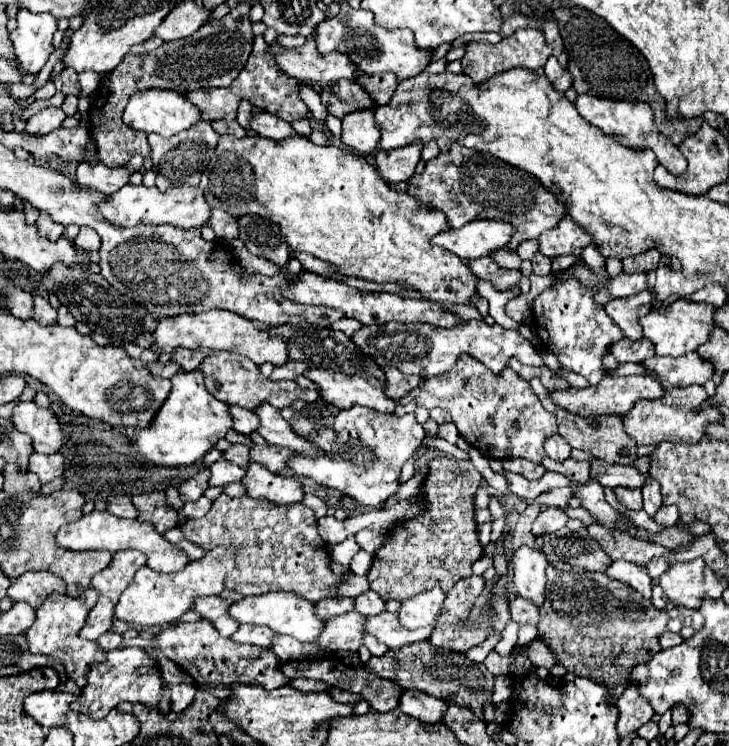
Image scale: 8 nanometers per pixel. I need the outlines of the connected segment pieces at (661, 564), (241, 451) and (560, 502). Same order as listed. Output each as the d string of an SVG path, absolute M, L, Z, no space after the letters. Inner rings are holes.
M660 557L660 559L652 559L652 561L650 561L646 567L648 567L650 577L652 577L654 581L658 581L658 579L660 579L660 575L662 575L664 571L668 571L670 563L668 563L664 557Z
M232 445L232 447L224 453L224 457L226 457L228 461L232 461L232 463L244 467L244 469L248 469L248 463L250 463L250 449L248 449L246 445Z
M552 489L552 491L546 491L542 493L536 503L538 505L544 505L544 507L560 507L562 509L566 508L568 502L572 499L572 491L564 491L564 489ZM570 495L570 497L568 497ZM568 497L568 499L566 499Z

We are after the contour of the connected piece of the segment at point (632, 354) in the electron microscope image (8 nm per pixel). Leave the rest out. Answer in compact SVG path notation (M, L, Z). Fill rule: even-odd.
M622 339L616 345L612 345L612 355L620 361L632 361L632 363L642 363L644 359L650 359L652 355L656 355L652 351L652 343L648 343L648 339L642 341L632 341L632 339Z

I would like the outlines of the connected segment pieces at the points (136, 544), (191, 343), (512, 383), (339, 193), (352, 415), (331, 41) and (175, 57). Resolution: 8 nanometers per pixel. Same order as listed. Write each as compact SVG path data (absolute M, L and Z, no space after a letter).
M92 511L88 515L82 515L78 521L68 523L60 527L56 541L60 547L66 547L70 551L94 551L94 549L104 549L110 553L124 551L124 549L138 549L148 555L148 567L158 571L158 573L176 573L188 565L188 555L174 543L166 541L154 527L152 523L144 523L138 519L120 519L114 517L108 511Z
M206 311L202 315L178 315L178 317L166 317L158 323L158 329L154 331L156 343L152 345L152 351L160 353L172 353L176 347L186 349L218 349L218 351L232 351L240 353L248 359L252 359L256 365L272 363L272 365L286 365L288 359L288 347L282 337L270 337L268 329L260 329L250 319L244 319L232 311Z
M462 355L450 371L426 379L424 385L410 391L400 403L406 405L408 401L416 401L418 407L428 411L436 407L446 409L460 435L488 459L522 457L540 463L544 457L544 439L558 433L554 413L542 407L524 379L510 367L492 373L468 355Z
M222 135L220 137L220 145L216 147L216 157L212 159L212 163L208 165L208 169L202 173L202 179L200 179L200 189L204 191L204 197L208 201L210 207L220 207L232 215L246 215L246 213L254 213L254 215L260 215L260 217L266 217L270 219L272 223L280 225L282 229L282 235L286 237L288 245L296 251L306 251L306 253L312 253L314 257L334 265L338 269L340 275L348 275L348 277L360 277L360 279L366 279L366 281L374 281L374 283L396 283L404 289L412 289L412 291L418 291L424 299L428 301L436 301L436 303L450 303L450 305L468 305L470 299L476 295L476 275L470 271L468 263L462 261L460 257L452 255L450 251L442 249L442 247L434 247L430 243L430 239L434 235L438 235L440 231L448 231L450 225L448 225L448 219L442 211L428 211L418 199L412 199L408 193L400 193L400 191L392 191L388 187L388 183L380 177L380 173L360 155L354 155L346 149L338 149L338 147L318 147L314 145L312 141L308 141L306 137L292 137L292 139L284 139L282 143L276 143L272 139L264 139L264 137L246 137L246 139L236 139L232 135Z
M314 403L314 409L320 413L320 419L326 417L326 427L318 425L320 419L310 419L302 413L294 415L292 427L298 435L314 441L320 449L326 451L324 457L294 457L288 461L288 467L300 475L310 477L316 483L336 489L340 493L350 495L356 503L374 509L382 507L400 487L400 471L408 457L416 451L420 441L426 437L422 425L414 419L414 415L388 415L368 407L354 405L352 409L342 409L336 415L334 409L322 407Z
M340 5L340 13L332 19L322 21L316 27L316 43L318 49L328 51L340 51L348 55L364 73L378 75L384 71L396 73L398 81L404 81L408 77L416 77L422 73L432 57L432 49L420 49L414 43L414 35L408 29L384 29L374 23L372 11L366 9L352 9L350 5Z
M240 3L226 17L204 23L188 39L162 43L158 49L144 55L128 53L122 63L110 71L98 89L98 95L88 109L90 133L96 143L96 153L106 167L122 167L134 153L148 155L150 147L146 143L146 133L126 127L122 121L128 97L136 91L146 89L170 89L170 91L196 91L196 89L216 89L228 87L242 71L250 51L252 51L252 23L248 19L250 3Z

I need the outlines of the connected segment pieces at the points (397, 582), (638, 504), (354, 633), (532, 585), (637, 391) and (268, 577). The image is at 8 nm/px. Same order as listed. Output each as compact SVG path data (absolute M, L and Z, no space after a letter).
M434 457L428 463L424 481L424 513L398 523L388 541L376 551L368 581L384 601L410 599L432 587L442 587L446 593L464 577L472 575L472 563L484 555L478 541L474 521L474 493L482 475L466 461L450 461L448 457Z
M616 487L614 495L626 509L630 509L630 511L640 511L642 509L642 493L640 493L640 489Z
M356 611L332 617L326 621L318 645L332 651L358 651L364 645L364 617Z
M520 547L514 557L514 587L520 593L520 597L532 601L536 607L542 607L544 603L544 587L546 587L546 555L530 549L530 547Z
M606 375L596 387L586 387L586 389L566 389L566 391L554 391L550 393L550 397L554 399L556 405L568 409L570 413L578 413L582 417L590 417L590 415L620 415L624 417L640 399L658 399L660 395L664 395L662 383L652 379L652 377L642 377L642 375L634 375L634 377L618 377L618 375Z
M220 495L208 515L200 519L188 519L180 525L186 539L192 539L196 545L204 549L214 549L216 545L232 545L236 551L236 569L226 577L226 589L234 589L242 595L264 595L268 591L292 591L310 601L320 601L328 597L338 597L338 585L346 579L346 575L332 575L332 559L328 555L328 547L318 535L316 517L312 509L302 503L292 505L272 505L264 499L238 497L232 499L228 495Z

